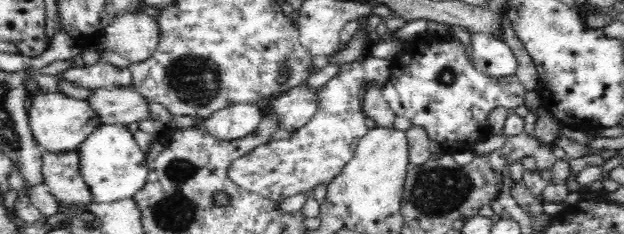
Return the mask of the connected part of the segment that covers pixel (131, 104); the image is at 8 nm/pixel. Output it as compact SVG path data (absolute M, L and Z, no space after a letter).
M131 86L90 90L86 102L94 108L102 124L127 126L150 118L150 102Z

